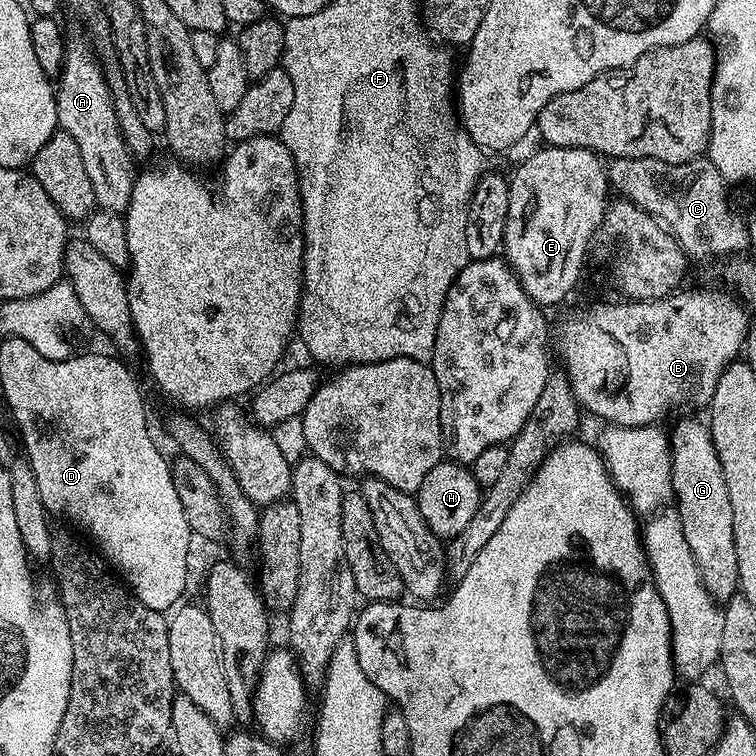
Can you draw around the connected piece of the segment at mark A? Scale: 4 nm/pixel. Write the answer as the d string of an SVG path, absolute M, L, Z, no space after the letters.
M68 40L68 49L60 75L54 84L56 93L56 123L59 131L70 134L78 142L82 163L94 186L94 198L101 208L123 213L130 202L138 175L137 161L122 138L118 118L114 114L112 91L104 77L101 61L84 40Z

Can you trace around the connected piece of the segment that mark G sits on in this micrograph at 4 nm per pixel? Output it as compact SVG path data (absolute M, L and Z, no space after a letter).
M680 420L670 432L672 450L672 494L676 503L675 515L680 517L680 532L686 536L690 554L698 566L698 574L706 590L717 602L727 602L737 595L738 550L734 550L734 510L730 506L730 490L726 490L726 474L722 474L722 462L718 462L718 450L714 450L712 434L707 423L700 420Z

